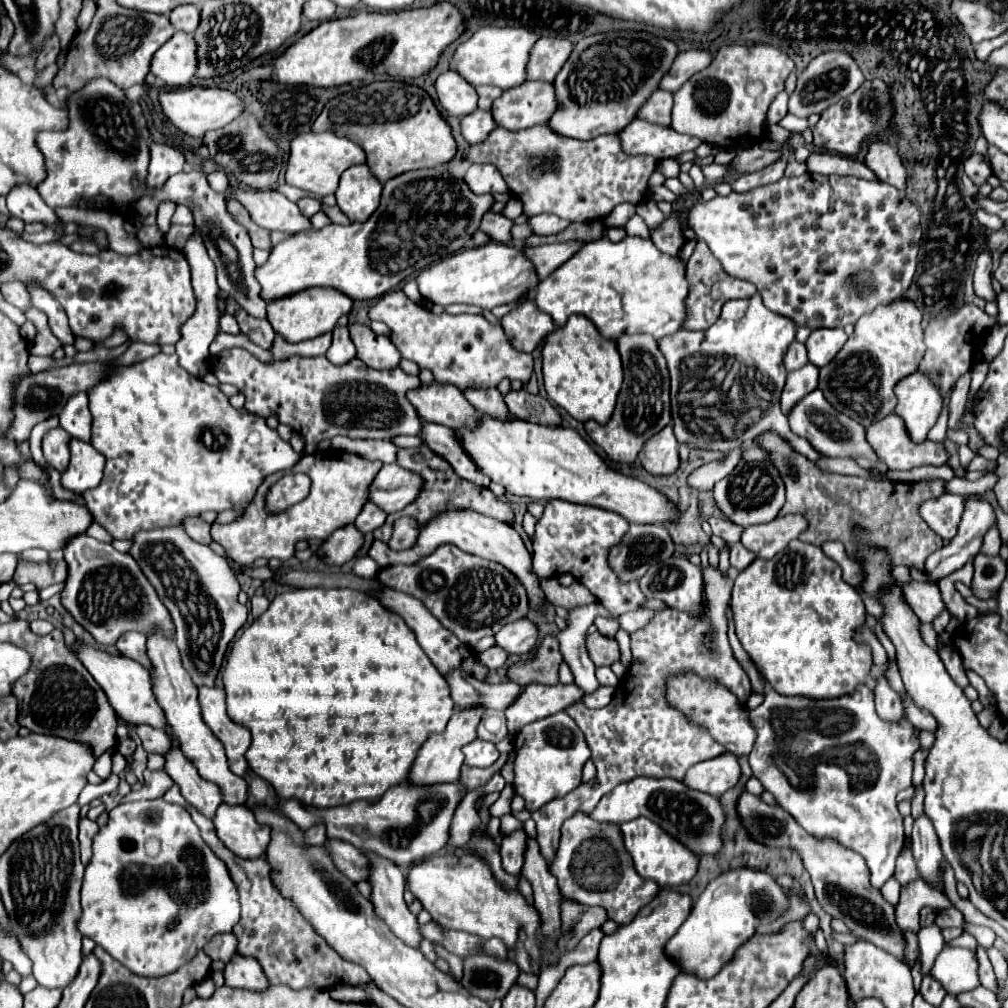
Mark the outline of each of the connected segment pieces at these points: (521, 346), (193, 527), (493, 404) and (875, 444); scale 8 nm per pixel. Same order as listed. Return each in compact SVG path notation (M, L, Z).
M522 302L516 310L502 318L502 328L508 340L516 350L534 352L536 346L544 342L544 338L556 330L552 318L534 308L534 302Z
M188 516L182 520L182 526L186 530L186 534L200 542L200 544L210 544L212 538L210 538L210 524L206 524L200 516Z
M466 388L462 390L466 400L480 412L486 414L494 414L494 418L510 418L510 412L506 410L506 404L502 400L502 394L498 392L498 388Z
M896 414L886 416L866 428L866 442L888 470L910 470L916 466L942 466L948 460L944 444L922 442L914 444L906 438L906 428Z

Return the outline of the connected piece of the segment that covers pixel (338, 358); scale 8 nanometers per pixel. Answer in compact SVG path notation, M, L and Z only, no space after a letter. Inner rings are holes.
M336 328L334 330L334 340L332 340L332 346L330 350L326 352L326 358L336 364L336 366L342 366L346 362L350 362L352 358L356 356L356 348L350 340L350 334L348 334L348 328Z

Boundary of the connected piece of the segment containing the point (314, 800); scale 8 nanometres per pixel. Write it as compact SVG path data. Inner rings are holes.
M300 588L300 590L290 590L284 594L278 594L270 602L270 608L256 622L252 622L242 632L242 636L232 644L232 650L230 650L226 666L224 666L222 682L224 682L224 690L226 690L228 718L240 726L246 726L252 732L252 746L246 752L250 770L256 776L268 780L280 798L284 798L284 800L296 798L302 804L318 808L318 810L346 806L346 804L352 804L358 800L376 802L382 798L382 794L390 786L404 782L410 774L410 768L418 756L420 746L428 740L430 732L442 732L446 728L446 724L452 716L452 706L454 706L444 676L438 674L438 670L434 668L430 658L416 644L414 632L410 628L406 628L398 616L394 616L392 612L382 608L382 604L376 598L366 596L364 592L358 592L358 590L350 590L350 588L330 588L330 590Z

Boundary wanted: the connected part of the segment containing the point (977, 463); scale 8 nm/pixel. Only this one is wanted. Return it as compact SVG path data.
M974 456L972 462L966 466L966 472L970 472L970 470L986 470L986 468L994 470L994 468L996 468L996 462L988 462L988 460L982 458L982 456Z

